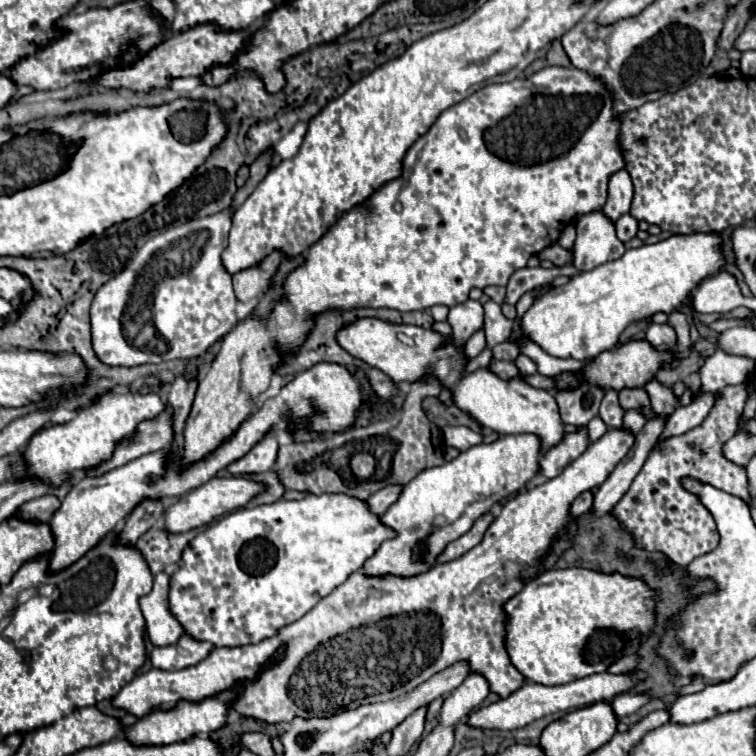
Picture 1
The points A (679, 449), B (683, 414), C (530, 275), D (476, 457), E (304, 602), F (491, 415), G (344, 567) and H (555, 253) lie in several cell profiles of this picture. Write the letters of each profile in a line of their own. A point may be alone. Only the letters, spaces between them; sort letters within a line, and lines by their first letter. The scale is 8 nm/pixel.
A
B
C
D
E G
F
H

